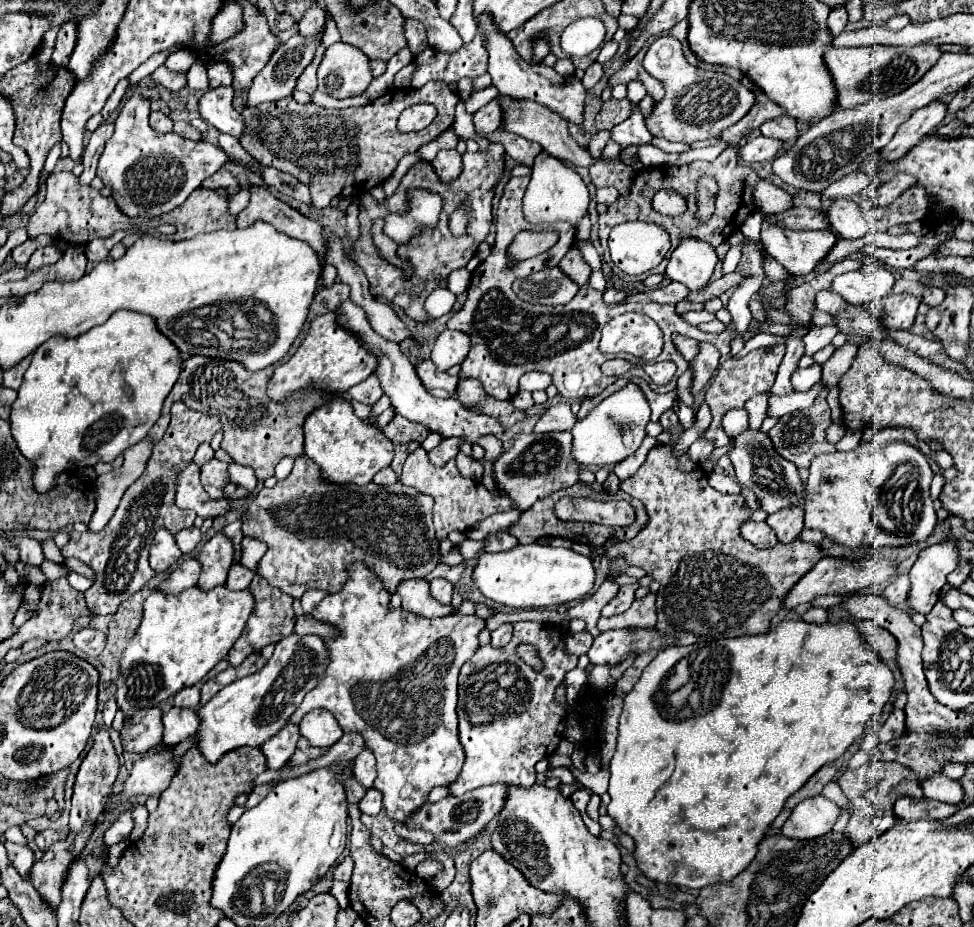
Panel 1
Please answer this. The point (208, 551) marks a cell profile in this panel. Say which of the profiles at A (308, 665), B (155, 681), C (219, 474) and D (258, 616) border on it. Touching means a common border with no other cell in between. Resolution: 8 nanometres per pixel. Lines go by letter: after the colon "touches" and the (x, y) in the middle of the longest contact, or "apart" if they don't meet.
A: apart
B: touches (209, 589)
C: apart
D: apart

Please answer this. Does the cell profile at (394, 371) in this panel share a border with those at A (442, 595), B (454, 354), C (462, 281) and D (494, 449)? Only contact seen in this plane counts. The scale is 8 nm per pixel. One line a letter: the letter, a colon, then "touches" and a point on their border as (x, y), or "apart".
A: apart
B: apart
C: apart
D: touches (488, 434)

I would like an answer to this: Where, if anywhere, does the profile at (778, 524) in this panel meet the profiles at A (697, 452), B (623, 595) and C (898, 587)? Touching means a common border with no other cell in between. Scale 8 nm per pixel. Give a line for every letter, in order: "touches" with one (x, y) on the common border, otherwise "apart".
A: apart
B: apart
C: apart

